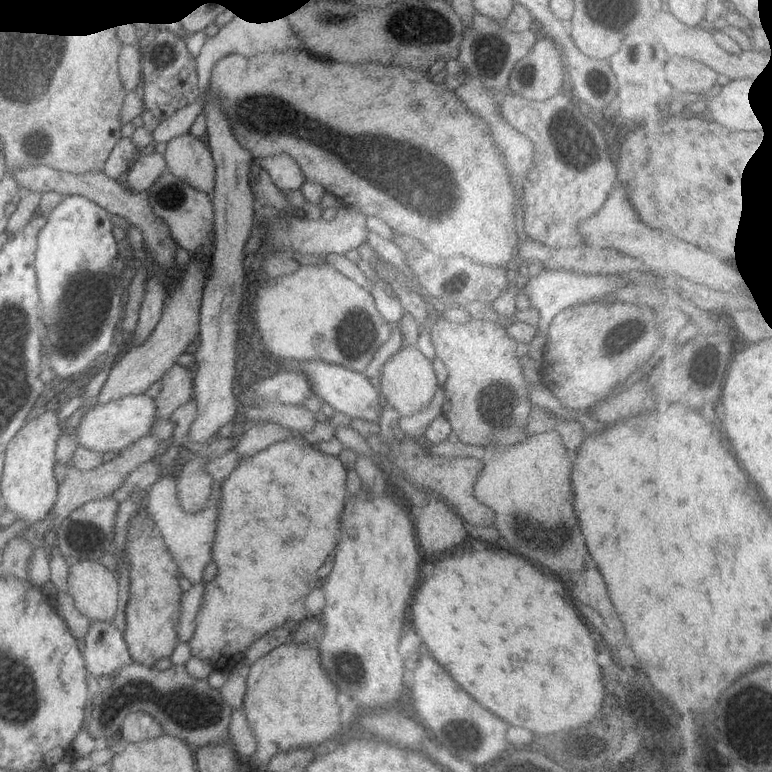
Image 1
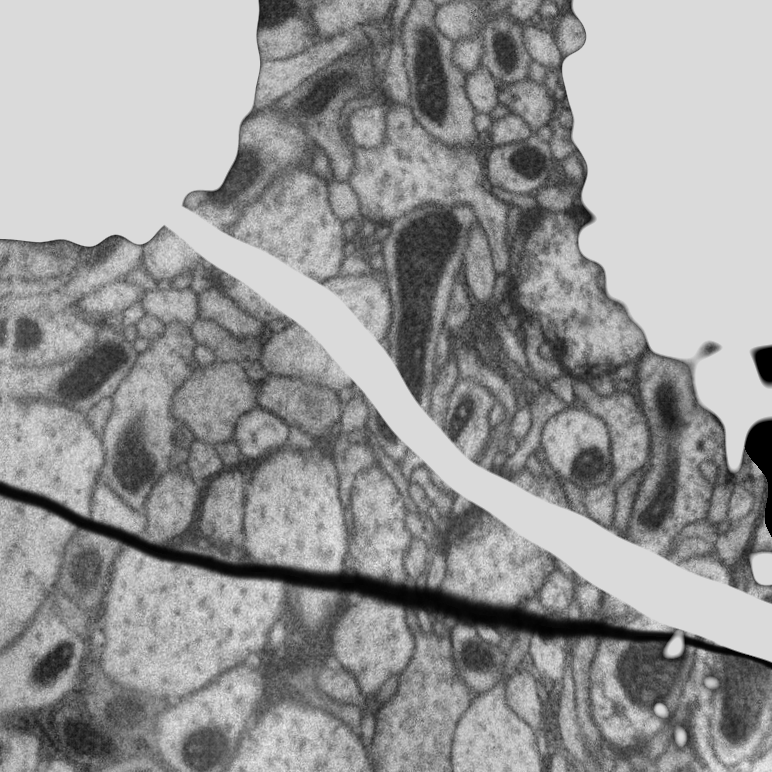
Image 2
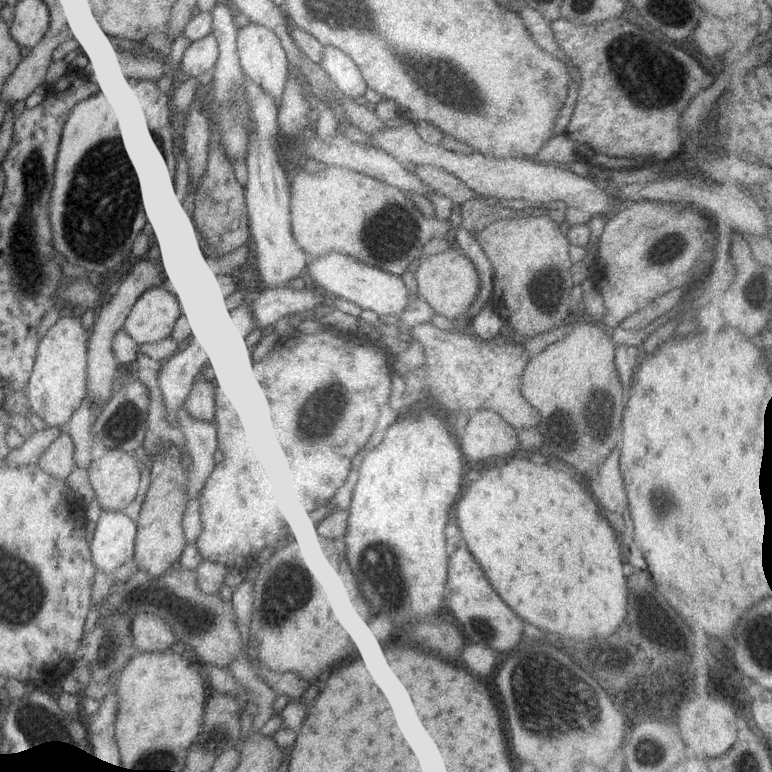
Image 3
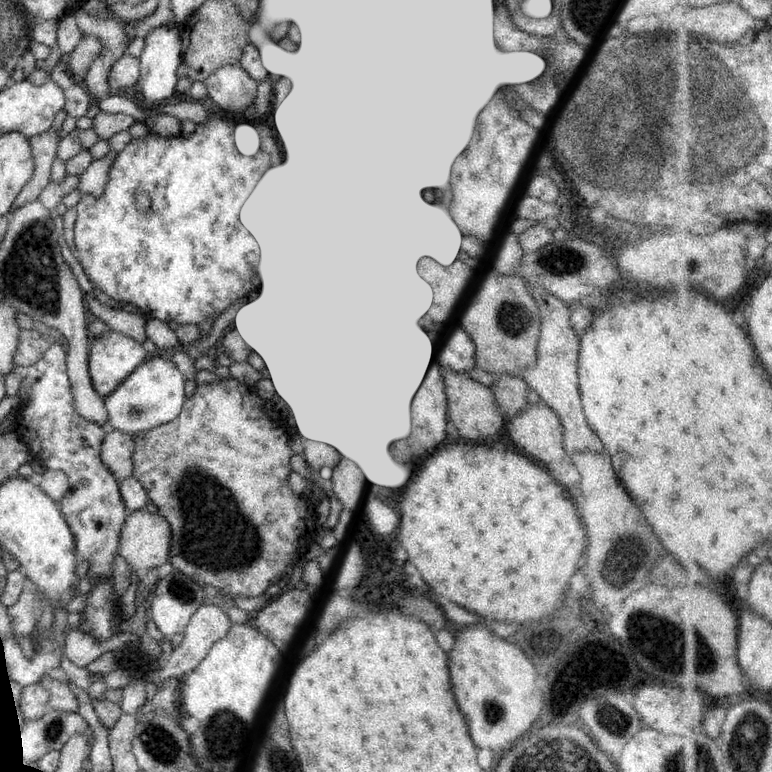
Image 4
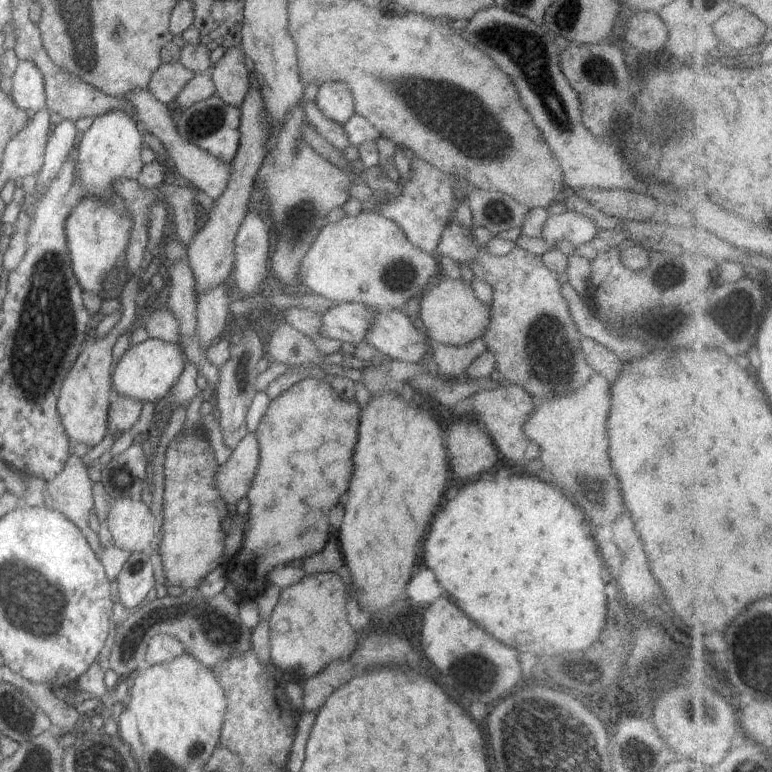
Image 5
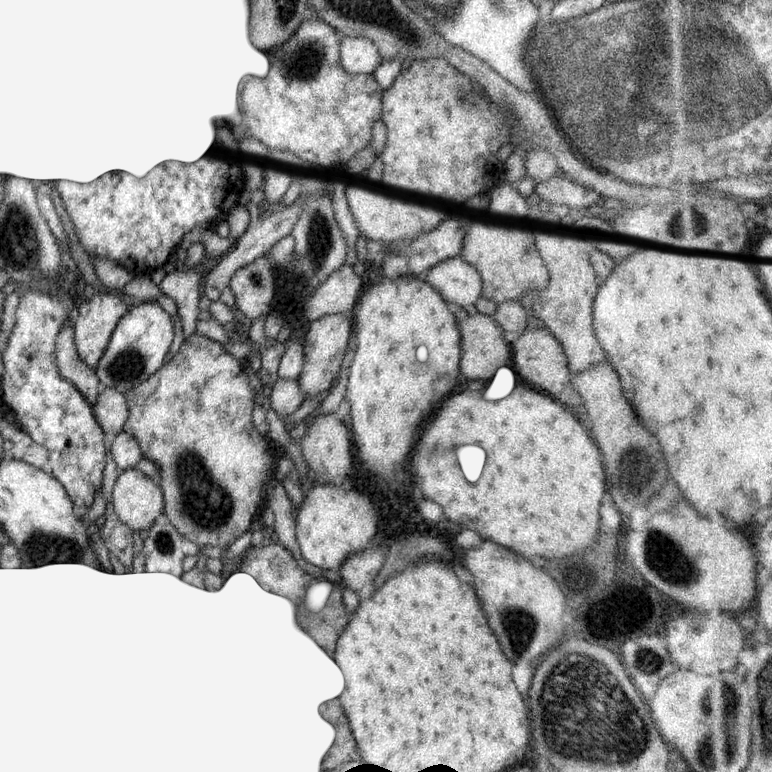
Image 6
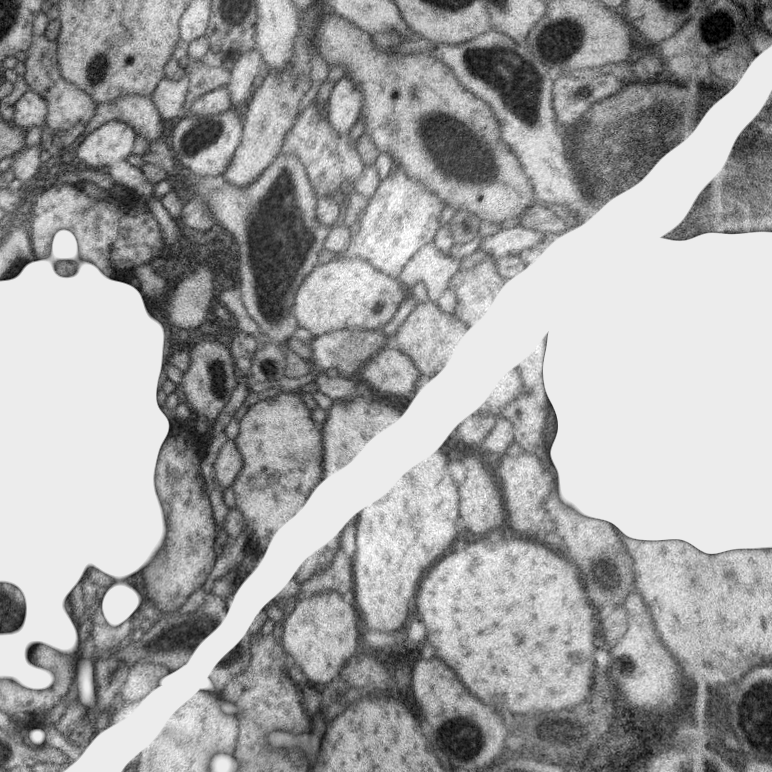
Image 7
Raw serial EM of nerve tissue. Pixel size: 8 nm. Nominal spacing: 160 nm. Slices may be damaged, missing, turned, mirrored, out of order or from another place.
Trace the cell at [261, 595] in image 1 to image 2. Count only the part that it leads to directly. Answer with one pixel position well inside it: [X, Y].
[376, 555]

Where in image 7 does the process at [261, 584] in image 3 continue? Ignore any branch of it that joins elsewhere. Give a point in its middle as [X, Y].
[321, 632]

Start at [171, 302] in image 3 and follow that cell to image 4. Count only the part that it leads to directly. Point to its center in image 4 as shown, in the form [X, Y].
[152, 395]

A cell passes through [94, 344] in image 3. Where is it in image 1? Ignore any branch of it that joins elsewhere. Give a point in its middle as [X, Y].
[146, 364]

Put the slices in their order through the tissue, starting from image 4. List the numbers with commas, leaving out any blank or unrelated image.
4, 6, 2, 7, 5, 1, 3

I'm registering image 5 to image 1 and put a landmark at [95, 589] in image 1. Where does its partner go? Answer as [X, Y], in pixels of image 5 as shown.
[130, 522]

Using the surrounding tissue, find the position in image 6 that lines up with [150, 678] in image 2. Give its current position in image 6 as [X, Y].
[561, 548]

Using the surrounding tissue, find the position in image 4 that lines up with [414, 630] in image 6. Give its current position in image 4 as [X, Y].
[371, 690]

